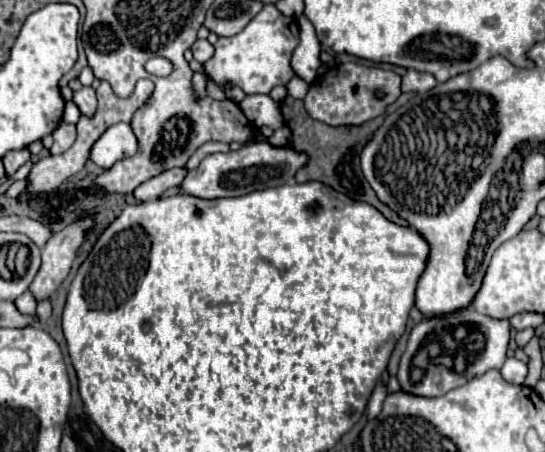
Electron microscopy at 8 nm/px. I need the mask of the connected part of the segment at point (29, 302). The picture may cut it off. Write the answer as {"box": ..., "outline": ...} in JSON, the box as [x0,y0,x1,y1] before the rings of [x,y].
{"box":[16,292,36,314],"outline":[[[24,292],[18,300],[16,300],[16,306],[22,314],[34,314],[36,312],[36,298],[32,292]]]}

